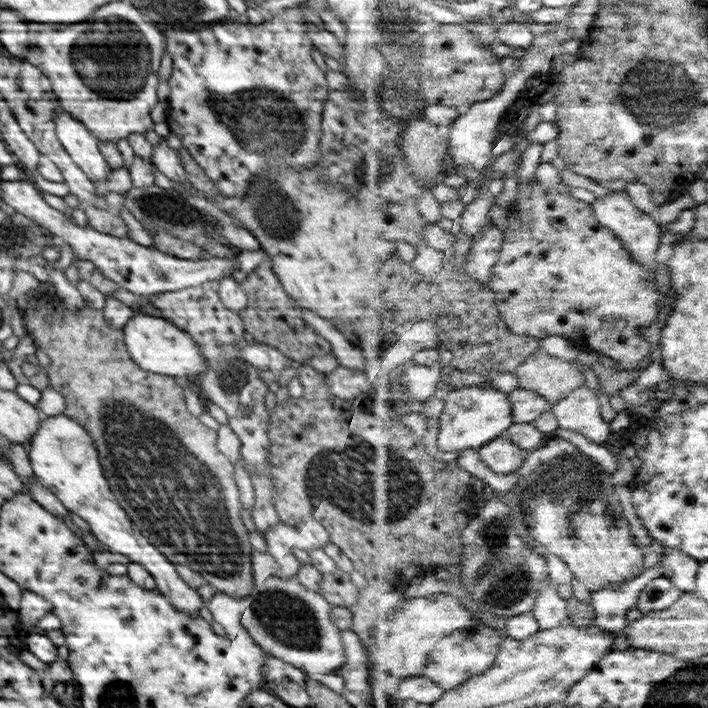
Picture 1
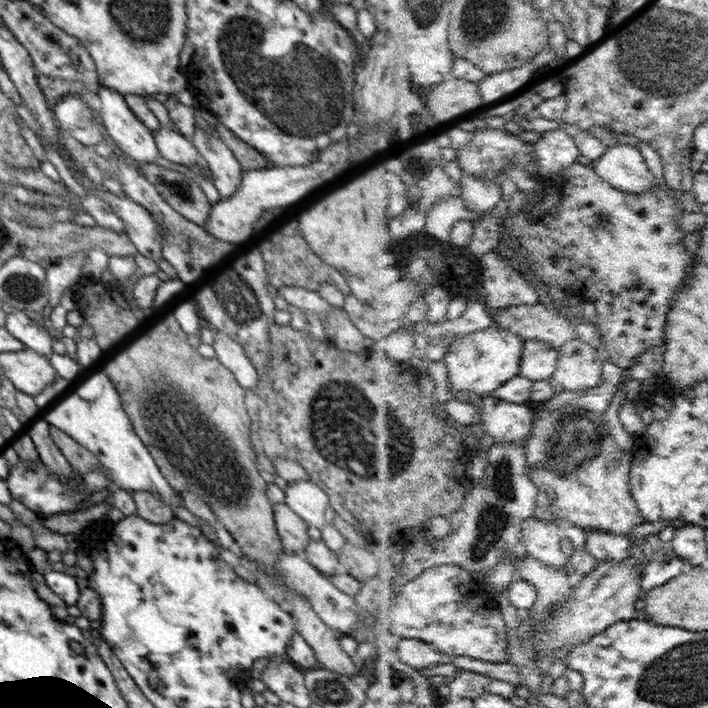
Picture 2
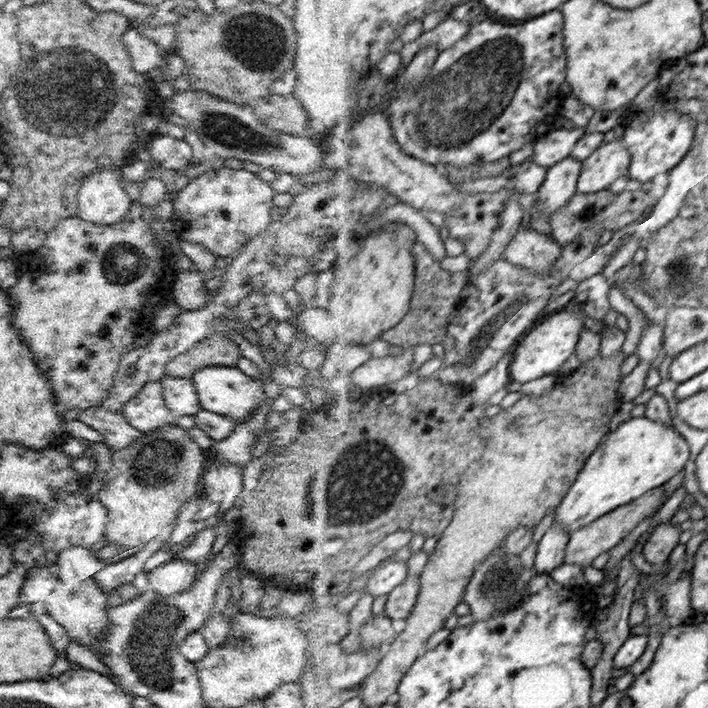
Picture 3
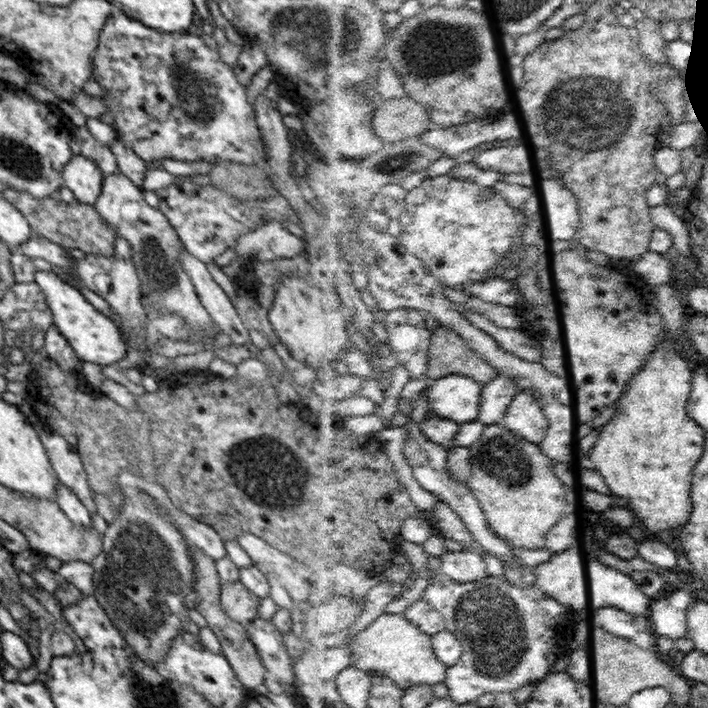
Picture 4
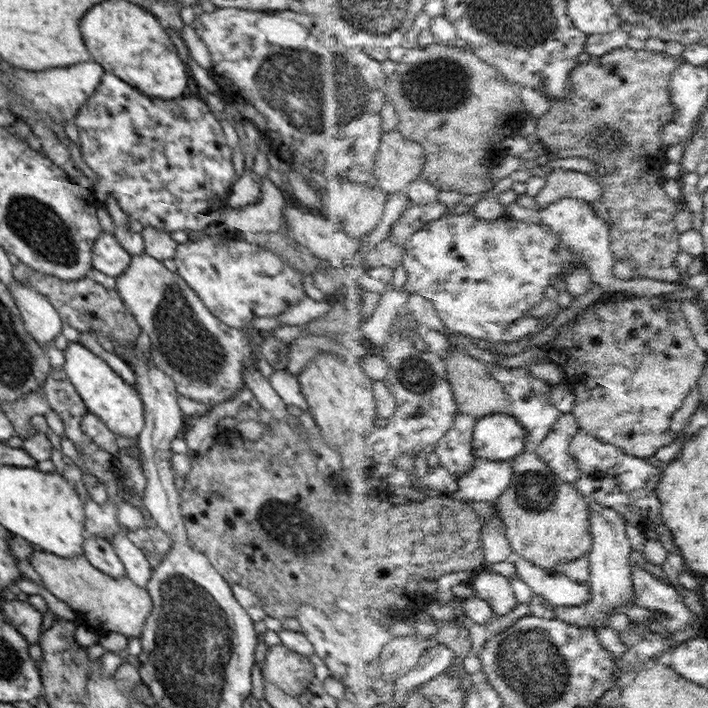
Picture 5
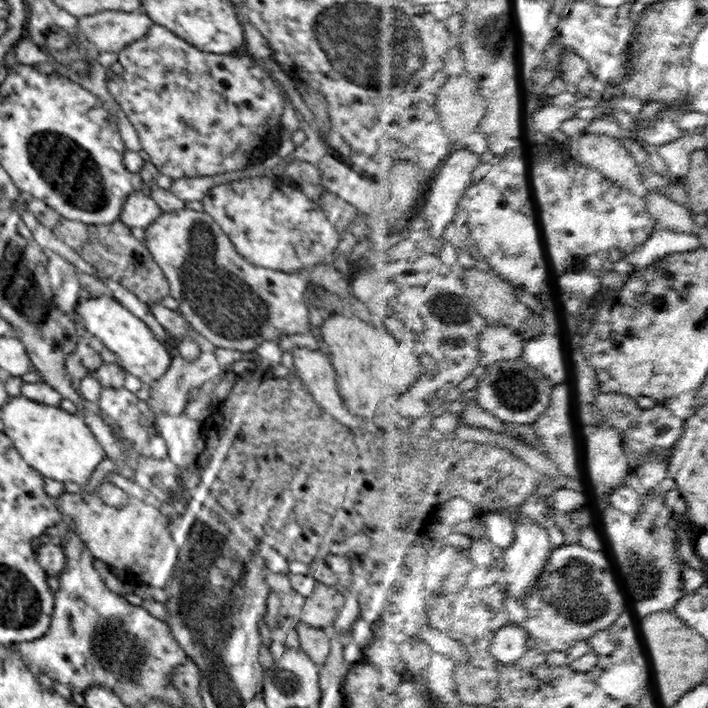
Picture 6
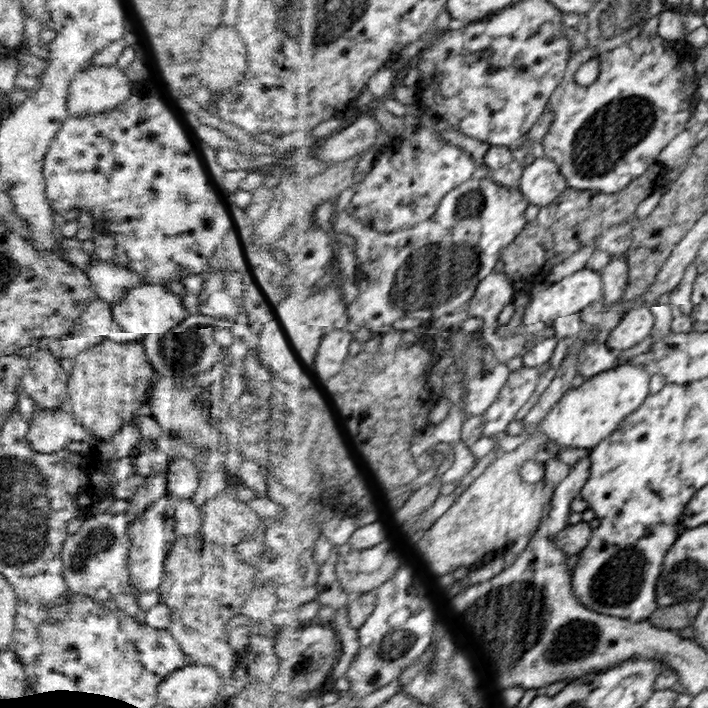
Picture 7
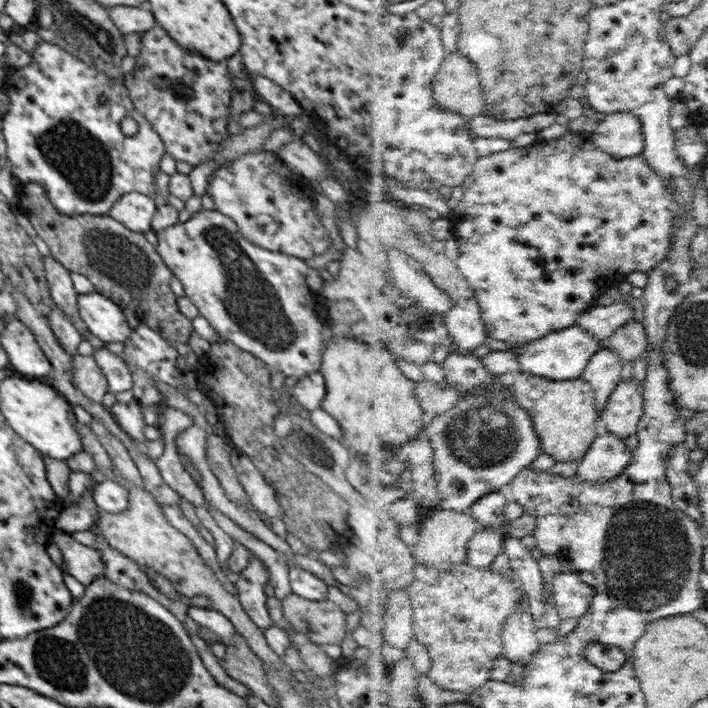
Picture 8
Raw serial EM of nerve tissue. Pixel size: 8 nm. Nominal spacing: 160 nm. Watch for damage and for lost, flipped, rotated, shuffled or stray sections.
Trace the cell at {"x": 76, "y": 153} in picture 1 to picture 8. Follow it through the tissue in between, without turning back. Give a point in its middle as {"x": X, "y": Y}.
{"x": 137, "y": 211}

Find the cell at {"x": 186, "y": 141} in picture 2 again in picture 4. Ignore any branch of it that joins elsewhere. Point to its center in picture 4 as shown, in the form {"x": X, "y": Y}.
{"x": 156, "y": 249}

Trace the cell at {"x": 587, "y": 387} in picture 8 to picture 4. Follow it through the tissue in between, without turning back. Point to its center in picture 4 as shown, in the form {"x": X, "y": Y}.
{"x": 515, "y": 480}

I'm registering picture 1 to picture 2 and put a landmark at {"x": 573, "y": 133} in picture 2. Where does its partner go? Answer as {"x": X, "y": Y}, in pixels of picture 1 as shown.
{"x": 570, "y": 175}

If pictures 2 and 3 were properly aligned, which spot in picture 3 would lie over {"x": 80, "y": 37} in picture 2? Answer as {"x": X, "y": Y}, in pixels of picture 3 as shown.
{"x": 658, "y": 69}

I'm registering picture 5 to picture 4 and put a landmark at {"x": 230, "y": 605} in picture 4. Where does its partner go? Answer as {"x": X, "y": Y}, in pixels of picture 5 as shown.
{"x": 276, "y": 666}

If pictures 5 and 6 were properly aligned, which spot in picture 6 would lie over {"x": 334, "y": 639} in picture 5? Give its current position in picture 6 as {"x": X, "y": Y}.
{"x": 360, "y": 569}

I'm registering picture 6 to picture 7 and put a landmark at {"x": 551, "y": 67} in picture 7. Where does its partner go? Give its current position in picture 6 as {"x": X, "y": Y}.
{"x": 136, "y": 102}

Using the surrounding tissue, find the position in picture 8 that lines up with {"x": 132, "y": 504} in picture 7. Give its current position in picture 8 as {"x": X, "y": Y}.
{"x": 530, "y": 551}

